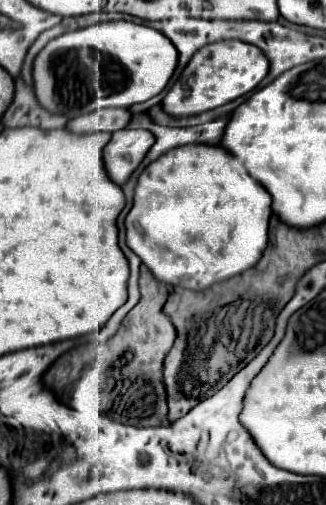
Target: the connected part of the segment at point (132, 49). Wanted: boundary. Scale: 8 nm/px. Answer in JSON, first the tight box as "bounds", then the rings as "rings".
{"bounds":[32,22,178,116],"rings":[[[98,22],[88,28],[80,28],[74,32],[66,32],[54,40],[50,40],[36,56],[34,68],[32,68],[32,80],[34,80],[34,94],[38,104],[48,110],[62,116],[80,116],[88,114],[100,108],[130,108],[132,104],[146,102],[160,94],[170,76],[174,74],[178,62],[178,50],[174,44],[158,30],[136,24],[136,22]]]}

